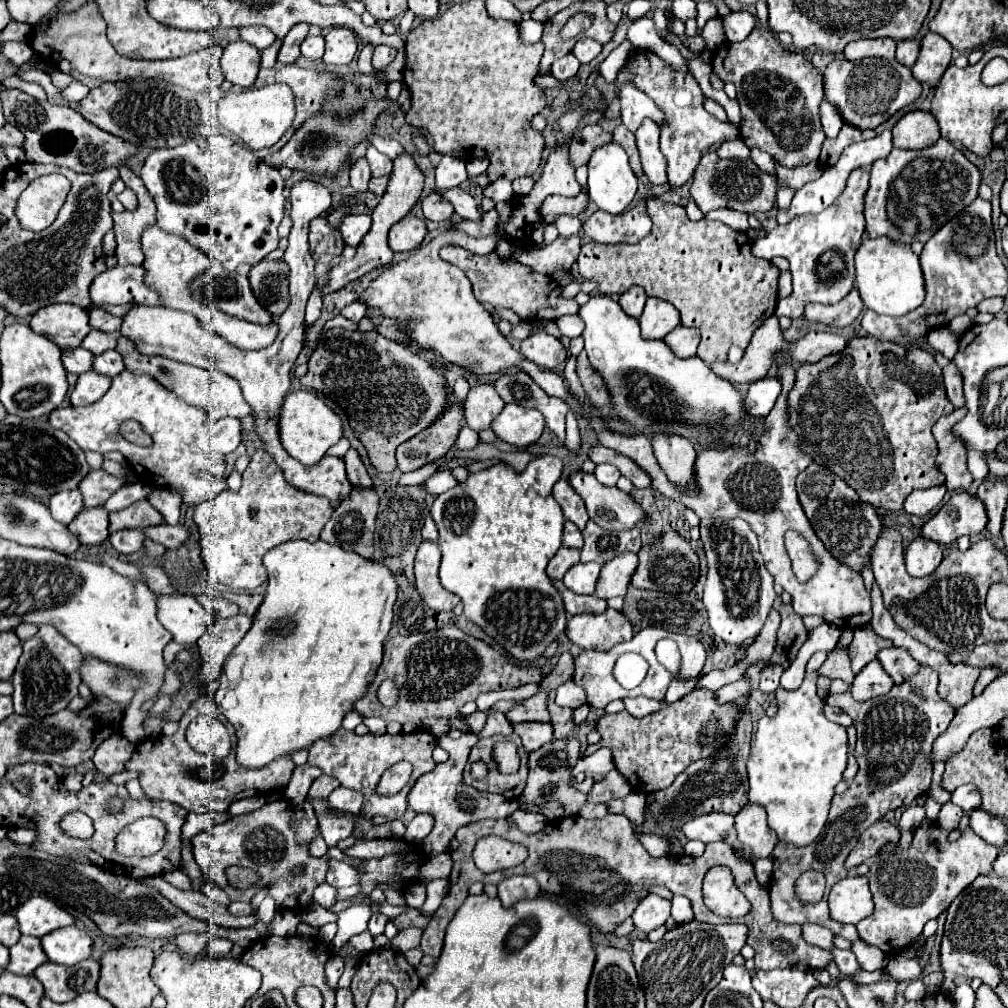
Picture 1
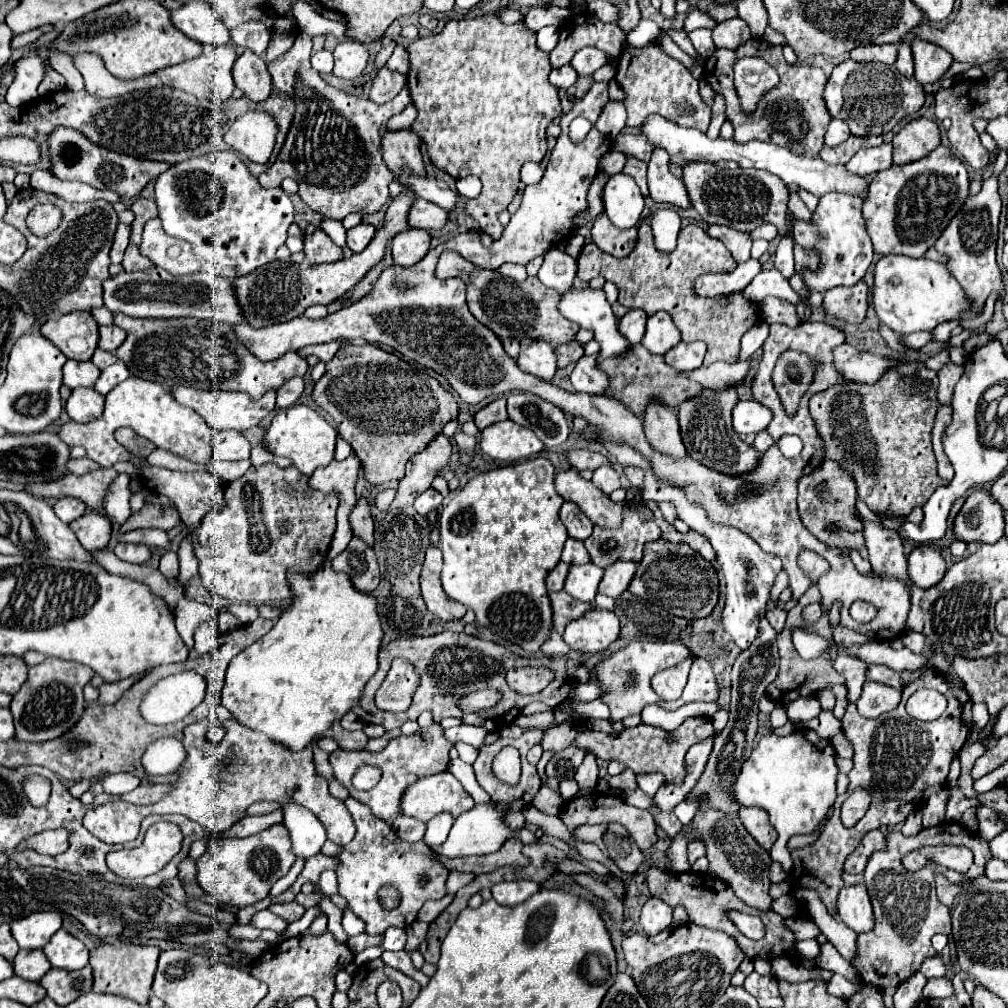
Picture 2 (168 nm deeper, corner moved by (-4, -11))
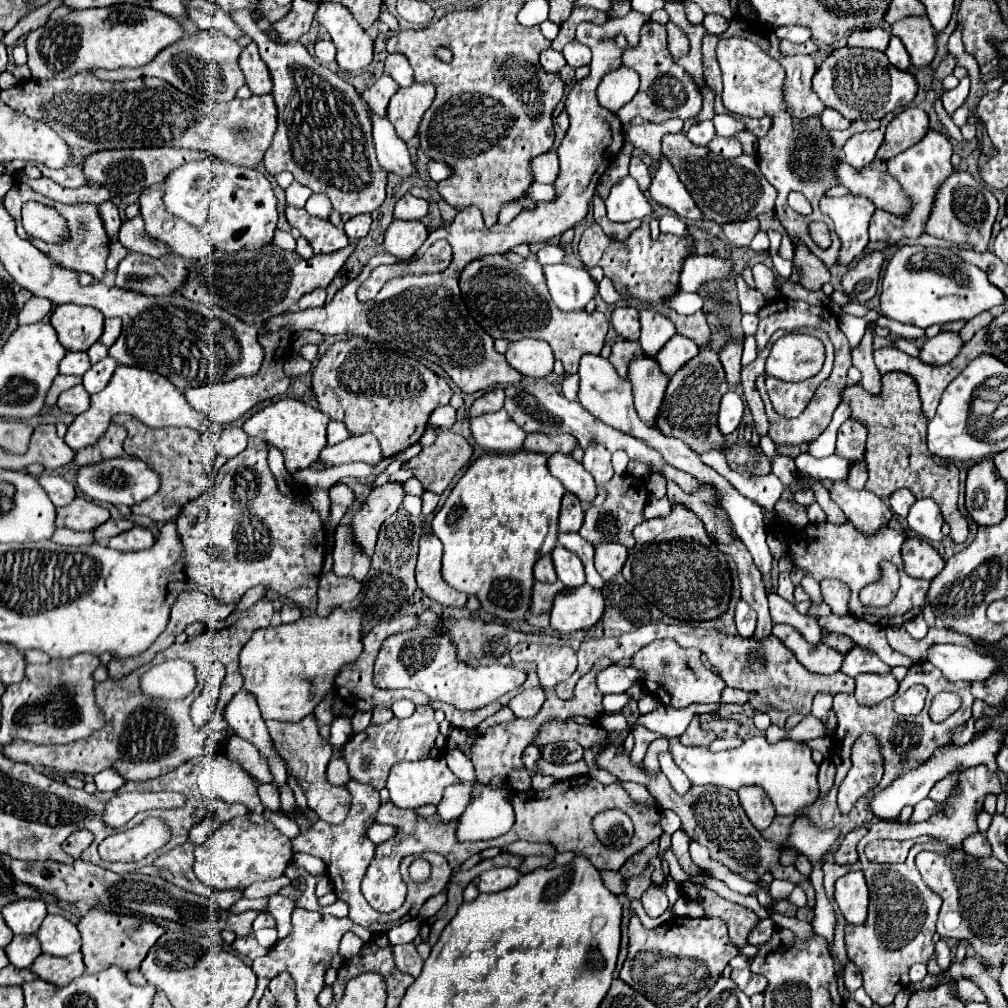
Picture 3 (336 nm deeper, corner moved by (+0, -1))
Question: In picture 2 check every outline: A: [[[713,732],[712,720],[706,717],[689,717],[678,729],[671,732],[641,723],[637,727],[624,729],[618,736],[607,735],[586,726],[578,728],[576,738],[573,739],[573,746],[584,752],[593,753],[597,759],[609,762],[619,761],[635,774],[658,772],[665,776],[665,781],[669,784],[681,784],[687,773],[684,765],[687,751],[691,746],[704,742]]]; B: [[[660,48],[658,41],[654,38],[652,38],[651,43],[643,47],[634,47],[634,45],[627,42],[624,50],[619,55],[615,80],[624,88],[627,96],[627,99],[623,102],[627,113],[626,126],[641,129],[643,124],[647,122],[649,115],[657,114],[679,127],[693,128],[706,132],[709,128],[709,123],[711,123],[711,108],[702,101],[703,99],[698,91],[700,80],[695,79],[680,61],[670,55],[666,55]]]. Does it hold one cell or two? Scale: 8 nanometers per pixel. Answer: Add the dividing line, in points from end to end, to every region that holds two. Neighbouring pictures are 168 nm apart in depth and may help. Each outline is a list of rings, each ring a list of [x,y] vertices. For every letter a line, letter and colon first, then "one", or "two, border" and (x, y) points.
A: one
B: one

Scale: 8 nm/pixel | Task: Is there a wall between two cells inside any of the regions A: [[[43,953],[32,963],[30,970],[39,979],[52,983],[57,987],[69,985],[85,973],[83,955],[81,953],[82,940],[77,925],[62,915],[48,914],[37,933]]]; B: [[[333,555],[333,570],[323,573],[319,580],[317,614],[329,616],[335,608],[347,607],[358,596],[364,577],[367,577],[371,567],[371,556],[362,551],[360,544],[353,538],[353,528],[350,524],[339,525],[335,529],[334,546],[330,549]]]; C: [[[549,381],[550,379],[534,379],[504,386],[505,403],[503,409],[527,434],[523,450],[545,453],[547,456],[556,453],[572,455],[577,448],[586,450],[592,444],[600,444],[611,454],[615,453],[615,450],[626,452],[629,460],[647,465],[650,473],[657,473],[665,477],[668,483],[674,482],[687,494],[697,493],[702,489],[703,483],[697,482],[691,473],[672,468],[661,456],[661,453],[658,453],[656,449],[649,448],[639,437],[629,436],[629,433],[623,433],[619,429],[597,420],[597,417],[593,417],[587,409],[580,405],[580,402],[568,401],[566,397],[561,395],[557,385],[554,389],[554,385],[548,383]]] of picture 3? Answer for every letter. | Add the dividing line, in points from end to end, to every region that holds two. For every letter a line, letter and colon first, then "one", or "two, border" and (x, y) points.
A: two, border (43, 952), (62, 956), (72, 952), (80, 952)
B: two, border (333, 570), (342, 578), (350, 575), (361, 581)
C: two, border (527, 434), (530, 432), (544, 432), (546, 434), (567, 432), (577, 440), (579, 447)

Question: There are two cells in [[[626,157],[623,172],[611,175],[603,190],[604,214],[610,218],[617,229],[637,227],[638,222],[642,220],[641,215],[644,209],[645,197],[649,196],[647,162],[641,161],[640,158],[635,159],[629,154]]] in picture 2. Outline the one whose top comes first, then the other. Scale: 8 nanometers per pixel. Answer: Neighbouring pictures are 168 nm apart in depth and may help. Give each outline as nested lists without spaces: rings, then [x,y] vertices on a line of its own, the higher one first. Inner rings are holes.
[[[626,155],[627,160],[624,165],[624,174],[629,175],[636,181],[638,187],[641,189],[643,197],[649,196],[649,187],[647,184],[647,162],[641,161],[641,159],[635,159],[631,155]]]
[[[624,172],[611,175],[603,190],[604,214],[617,229],[637,227],[642,220],[644,200],[632,177]]]

